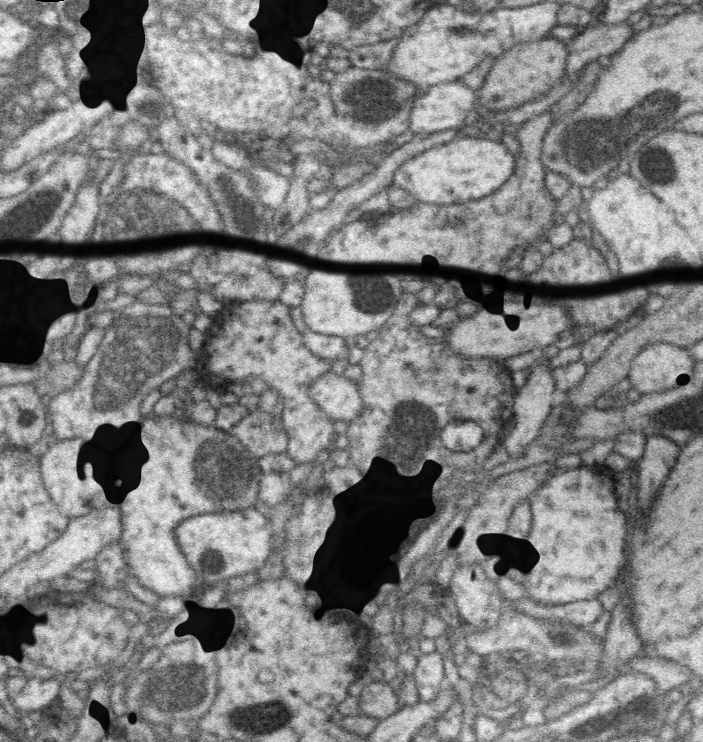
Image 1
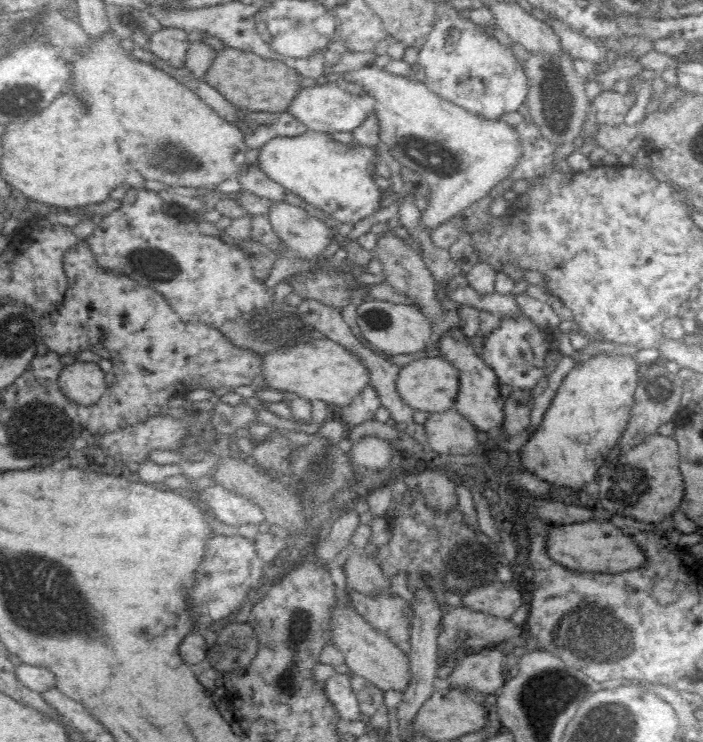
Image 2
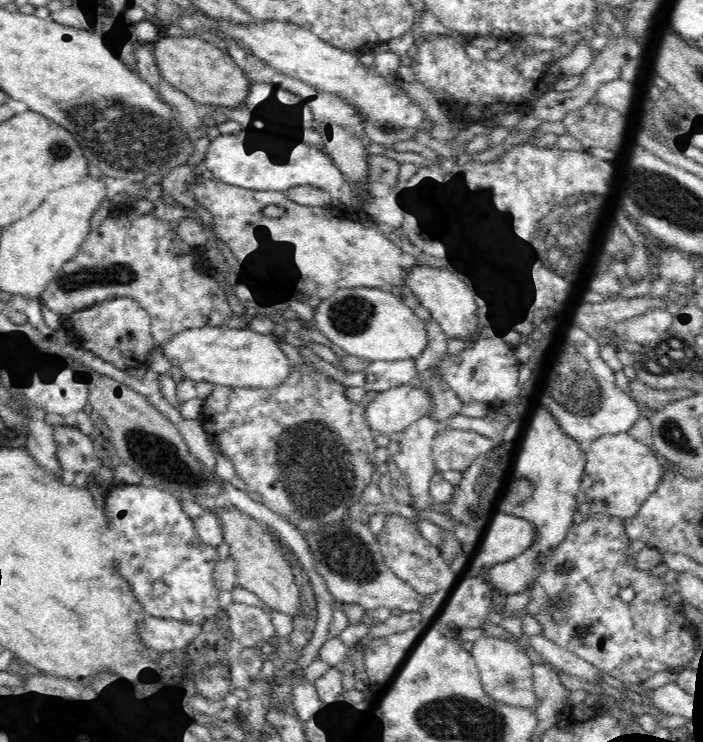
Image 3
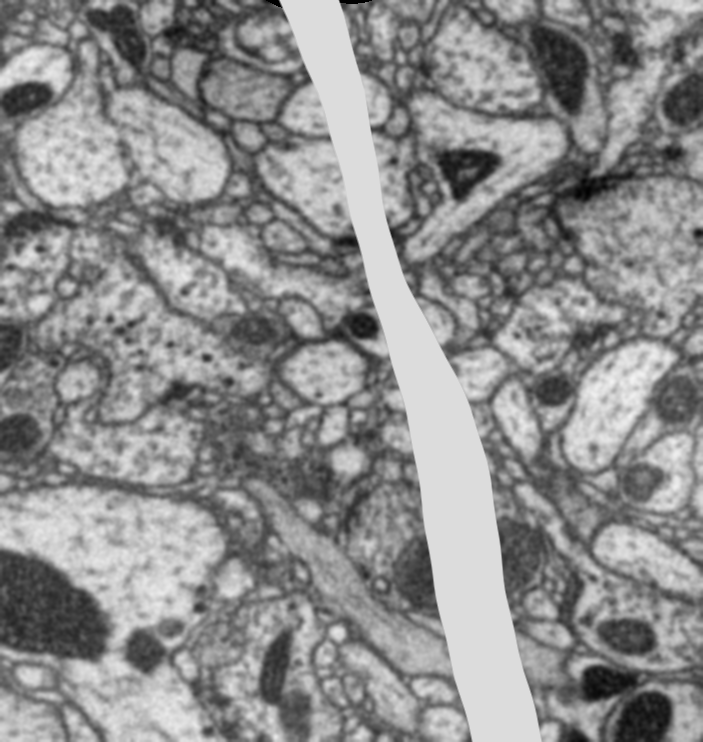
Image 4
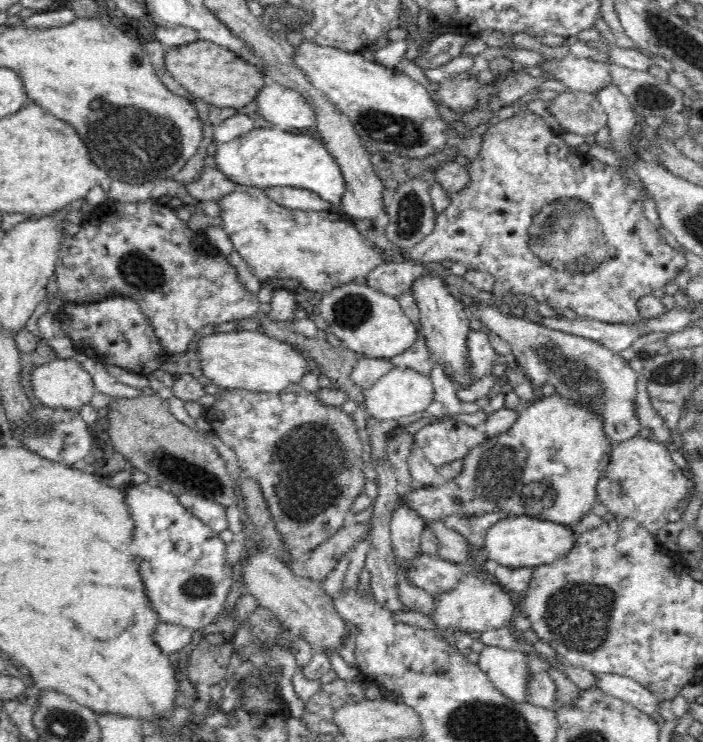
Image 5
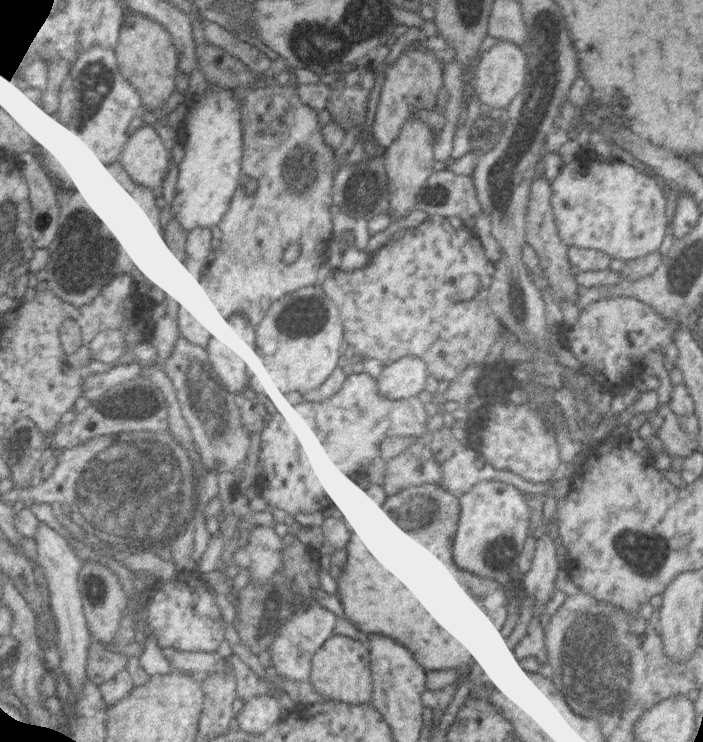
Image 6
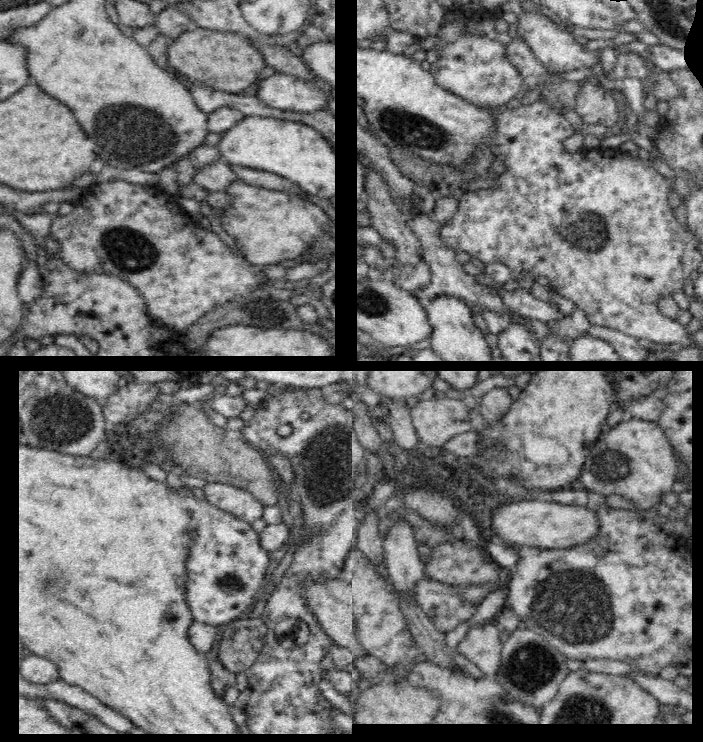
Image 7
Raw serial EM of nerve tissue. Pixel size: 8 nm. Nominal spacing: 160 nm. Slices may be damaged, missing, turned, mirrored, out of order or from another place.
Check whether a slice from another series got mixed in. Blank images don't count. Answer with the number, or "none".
none

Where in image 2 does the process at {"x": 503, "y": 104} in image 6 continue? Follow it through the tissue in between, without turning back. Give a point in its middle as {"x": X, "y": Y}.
{"x": 83, "y": 382}

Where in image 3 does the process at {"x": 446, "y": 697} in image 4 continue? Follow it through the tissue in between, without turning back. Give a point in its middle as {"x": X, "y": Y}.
{"x": 506, "y": 672}

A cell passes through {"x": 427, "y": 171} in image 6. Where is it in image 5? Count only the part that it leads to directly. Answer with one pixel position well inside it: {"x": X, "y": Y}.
{"x": 249, "y": 361}

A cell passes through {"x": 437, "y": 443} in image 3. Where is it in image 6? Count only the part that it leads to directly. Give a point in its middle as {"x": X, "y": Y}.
{"x": 414, "y": 467}

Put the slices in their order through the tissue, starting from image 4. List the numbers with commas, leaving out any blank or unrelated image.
4, 2, 7, 5, 3, 1, 6

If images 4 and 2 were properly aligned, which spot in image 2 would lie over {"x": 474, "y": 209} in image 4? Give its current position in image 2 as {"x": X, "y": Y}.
{"x": 462, "y": 211}

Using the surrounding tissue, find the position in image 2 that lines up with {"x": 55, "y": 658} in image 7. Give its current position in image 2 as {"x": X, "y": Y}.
{"x": 36, "y": 666}

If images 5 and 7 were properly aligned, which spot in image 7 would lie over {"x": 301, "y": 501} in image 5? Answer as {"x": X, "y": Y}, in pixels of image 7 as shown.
{"x": 320, "y": 493}

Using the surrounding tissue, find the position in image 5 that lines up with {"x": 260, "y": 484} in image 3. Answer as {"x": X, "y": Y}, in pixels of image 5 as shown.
{"x": 250, "y": 479}

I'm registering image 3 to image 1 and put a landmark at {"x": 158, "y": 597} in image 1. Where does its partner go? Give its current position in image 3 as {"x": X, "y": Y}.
{"x": 529, "y": 596}

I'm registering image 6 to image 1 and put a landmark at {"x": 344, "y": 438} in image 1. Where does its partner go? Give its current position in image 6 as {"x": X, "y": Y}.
{"x": 434, "y": 395}

